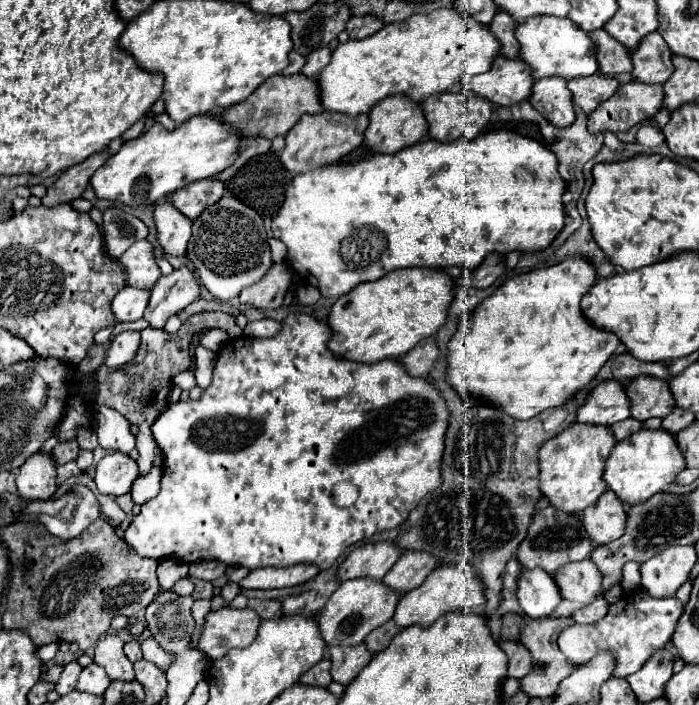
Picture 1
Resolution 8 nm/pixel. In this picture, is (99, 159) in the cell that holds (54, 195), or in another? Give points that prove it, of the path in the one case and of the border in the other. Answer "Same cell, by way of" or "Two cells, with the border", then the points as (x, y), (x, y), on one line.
Same cell, by way of (76, 178)

